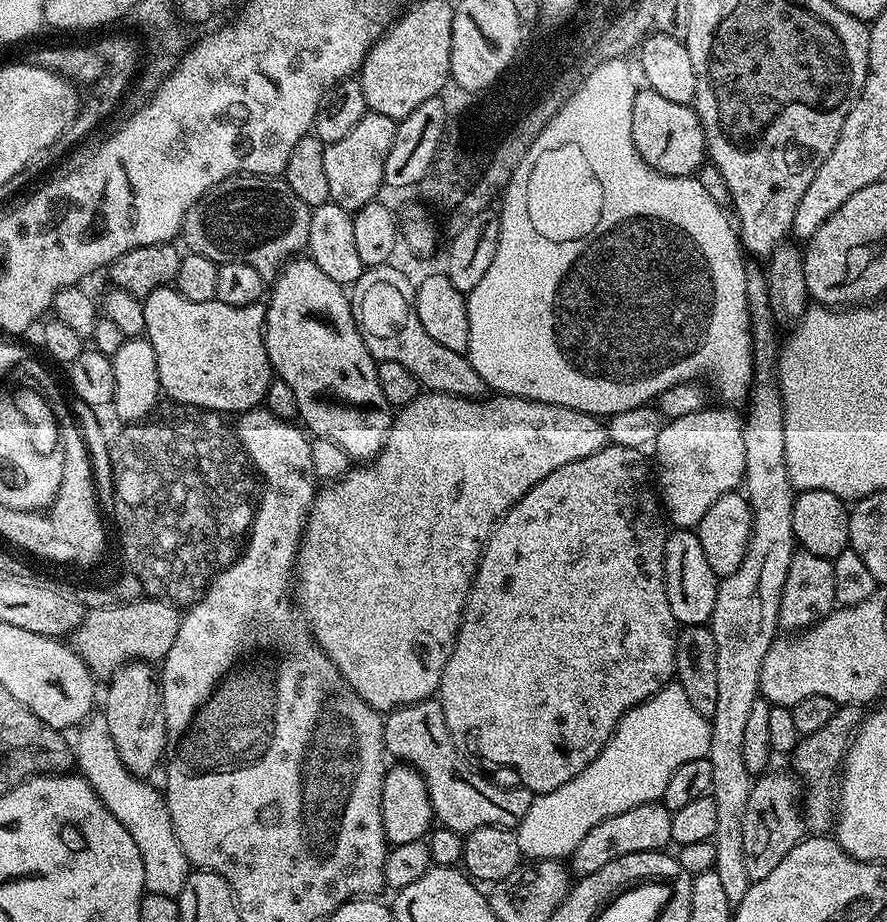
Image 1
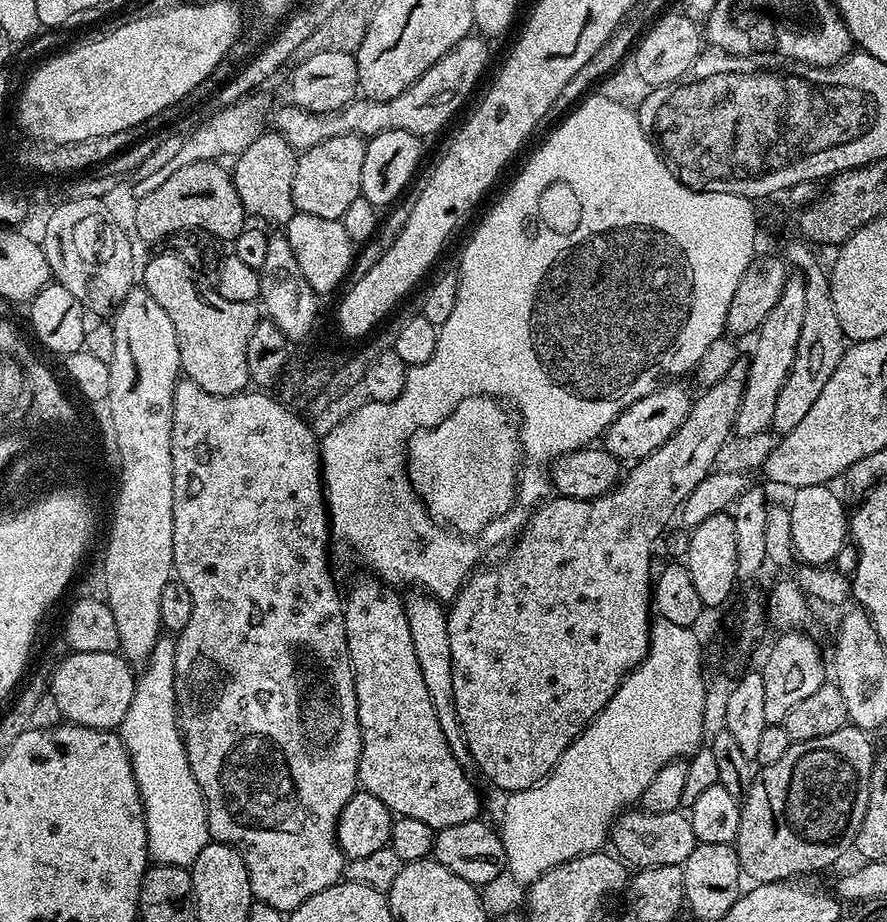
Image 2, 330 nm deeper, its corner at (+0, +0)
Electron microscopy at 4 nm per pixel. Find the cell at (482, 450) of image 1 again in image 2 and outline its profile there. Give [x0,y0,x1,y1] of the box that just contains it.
[602,383,694,462]

